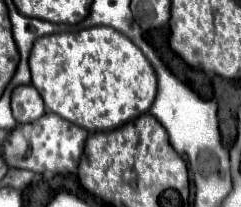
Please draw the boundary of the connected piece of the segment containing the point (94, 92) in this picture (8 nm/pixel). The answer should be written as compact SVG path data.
M95 26L81 32L59 32L43 36L35 42L31 50L29 66L33 86L39 90L45 108L89 132L115 130L135 120L135 116L149 112L157 94L157 76L145 54L129 38L109 26Z

